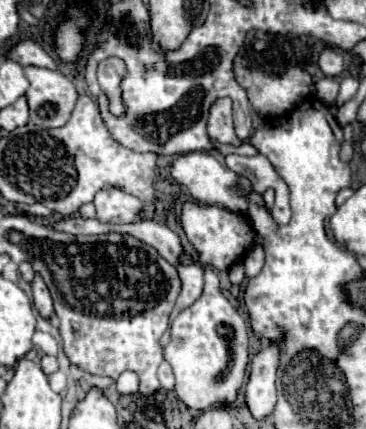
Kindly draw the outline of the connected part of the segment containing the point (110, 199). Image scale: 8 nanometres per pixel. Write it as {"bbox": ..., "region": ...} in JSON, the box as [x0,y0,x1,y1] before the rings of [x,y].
{"bbox":[94,187,146,223],"region":[[[116,187],[100,191],[94,199],[94,205],[96,217],[104,223],[134,223],[146,209],[144,201]]]}

